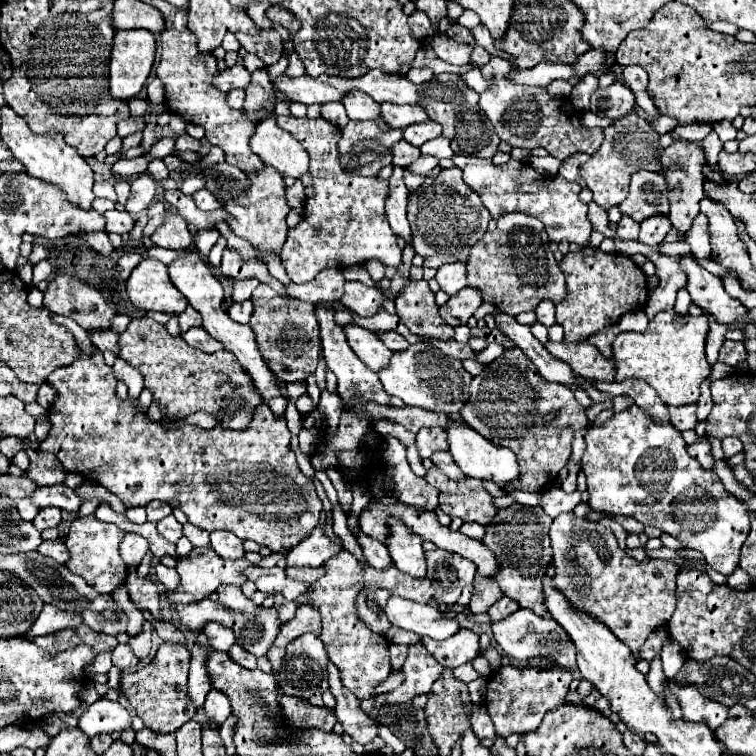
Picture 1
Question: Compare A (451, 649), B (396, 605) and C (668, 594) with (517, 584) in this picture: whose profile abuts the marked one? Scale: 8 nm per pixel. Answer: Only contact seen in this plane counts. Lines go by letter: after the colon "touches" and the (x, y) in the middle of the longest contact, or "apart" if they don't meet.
A: apart
B: apart
C: touches (550, 540)

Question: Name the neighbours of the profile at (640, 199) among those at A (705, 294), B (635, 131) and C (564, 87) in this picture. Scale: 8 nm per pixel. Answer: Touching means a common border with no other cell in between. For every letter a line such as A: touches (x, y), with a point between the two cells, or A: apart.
A: apart
B: touches (630, 181)
C: apart

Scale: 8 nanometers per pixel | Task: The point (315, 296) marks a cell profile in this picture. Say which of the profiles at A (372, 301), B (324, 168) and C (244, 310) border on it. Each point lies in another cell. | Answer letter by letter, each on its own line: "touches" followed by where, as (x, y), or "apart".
A: touches (343, 290)
B: touches (317, 274)
C: apart

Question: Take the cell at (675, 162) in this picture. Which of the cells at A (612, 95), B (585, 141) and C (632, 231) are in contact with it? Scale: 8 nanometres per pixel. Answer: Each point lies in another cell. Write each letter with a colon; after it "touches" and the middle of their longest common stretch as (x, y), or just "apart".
A: apart
B: apart
C: apart

